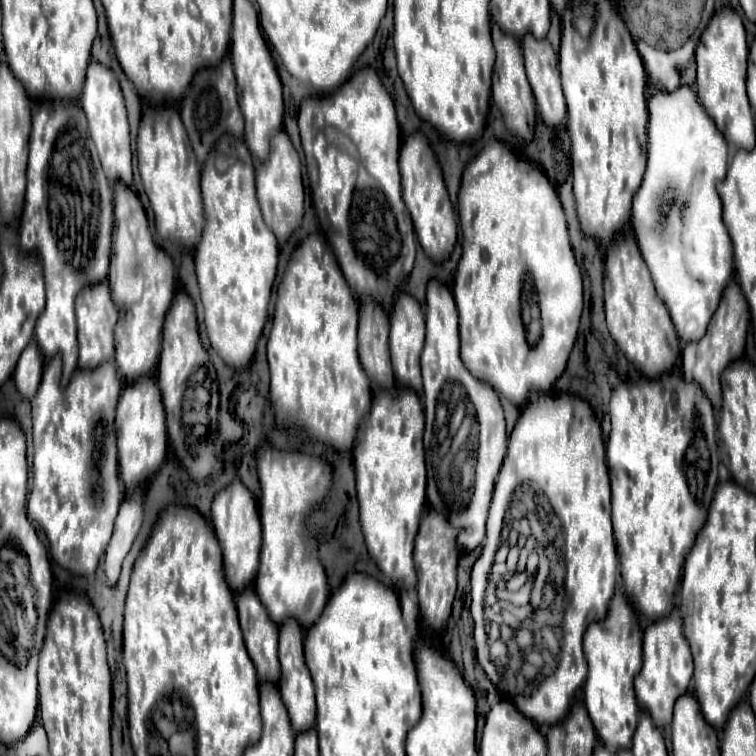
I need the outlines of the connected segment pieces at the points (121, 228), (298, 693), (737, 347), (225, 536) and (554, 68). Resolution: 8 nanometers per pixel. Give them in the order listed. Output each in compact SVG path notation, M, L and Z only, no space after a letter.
M113 186L115 226L113 226L113 250L109 268L109 288L113 302L119 310L115 326L115 362L125 380L137 380L139 376L153 374L161 352L161 326L165 312L171 306L175 290L175 270L171 256L153 242L145 208L137 194L129 186Z
M285 622L285 626L279 626L279 662L281 662L281 678L279 678L279 690L283 696L283 702L287 706L291 724L295 732L305 732L315 726L315 694L313 694L313 678L309 678L309 668L305 666L303 656L303 628L297 626L297 622Z
M733 278L727 284L727 288L723 290L719 308L717 308L717 312L713 316L713 322L709 324L707 334L699 342L697 364L693 368L693 382L697 382L705 390L705 396L711 400L715 410L721 408L721 382L719 382L719 376L729 366L731 360L735 360L735 358L739 358L743 354L749 322L751 322L749 304L745 302L745 294L741 294L741 286L737 286L737 278Z
M235 478L229 486L217 492L211 506L211 522L217 540L223 548L225 578L233 588L233 592L239 592L253 582L259 568L259 548L261 548L261 522L259 522L257 502L247 490L247 486L241 482L241 478Z
M523 38L521 42L525 56L525 70L533 88L539 112L547 126L565 122L565 98L559 80L557 56L549 40L537 42L537 38Z

